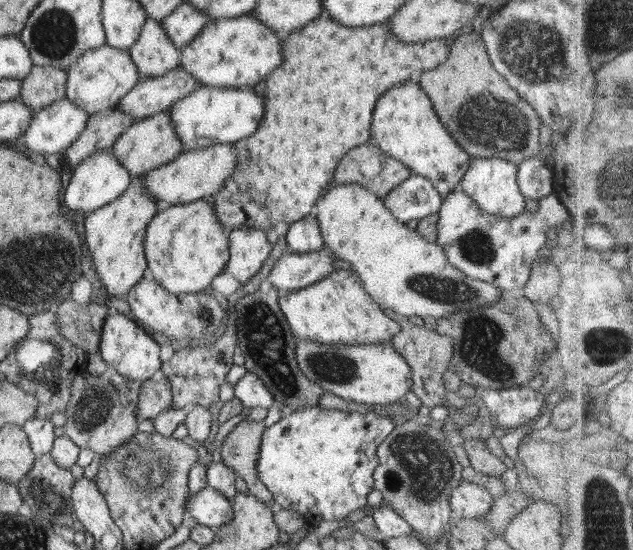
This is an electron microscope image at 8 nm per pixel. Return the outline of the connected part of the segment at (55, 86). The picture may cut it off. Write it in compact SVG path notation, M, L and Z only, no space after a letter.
M33 65L32 70L22 80L18 99L35 112L40 111L67 96L67 78L67 69Z

